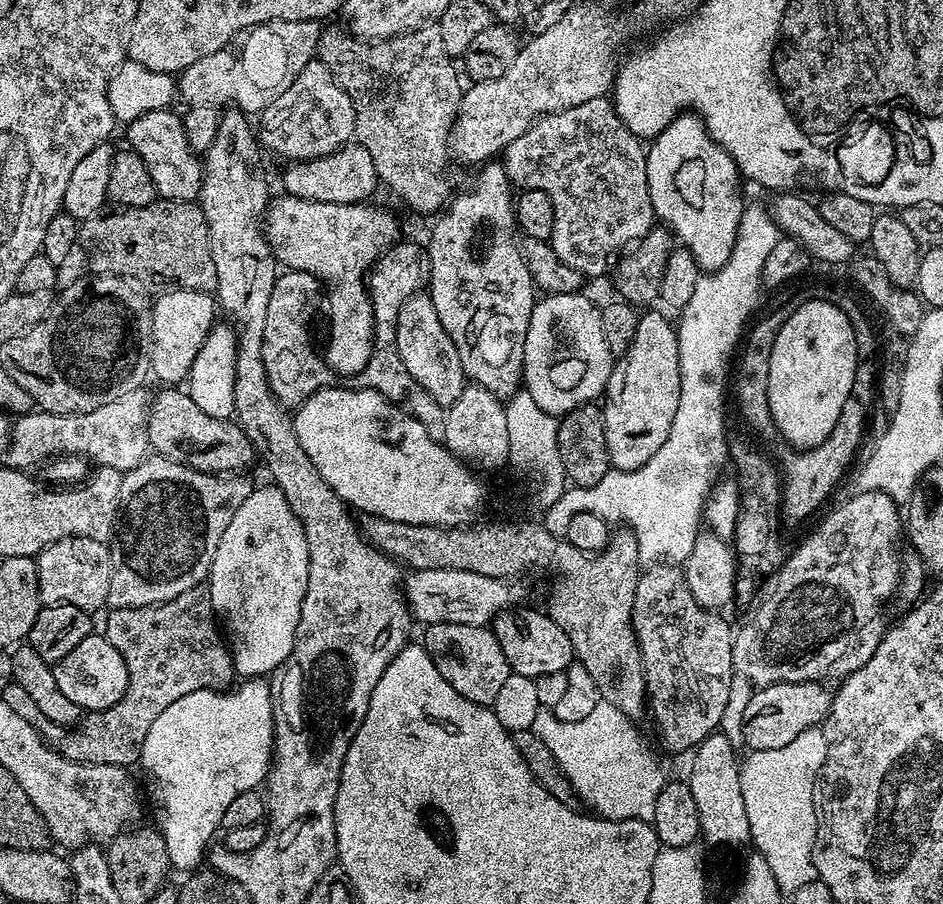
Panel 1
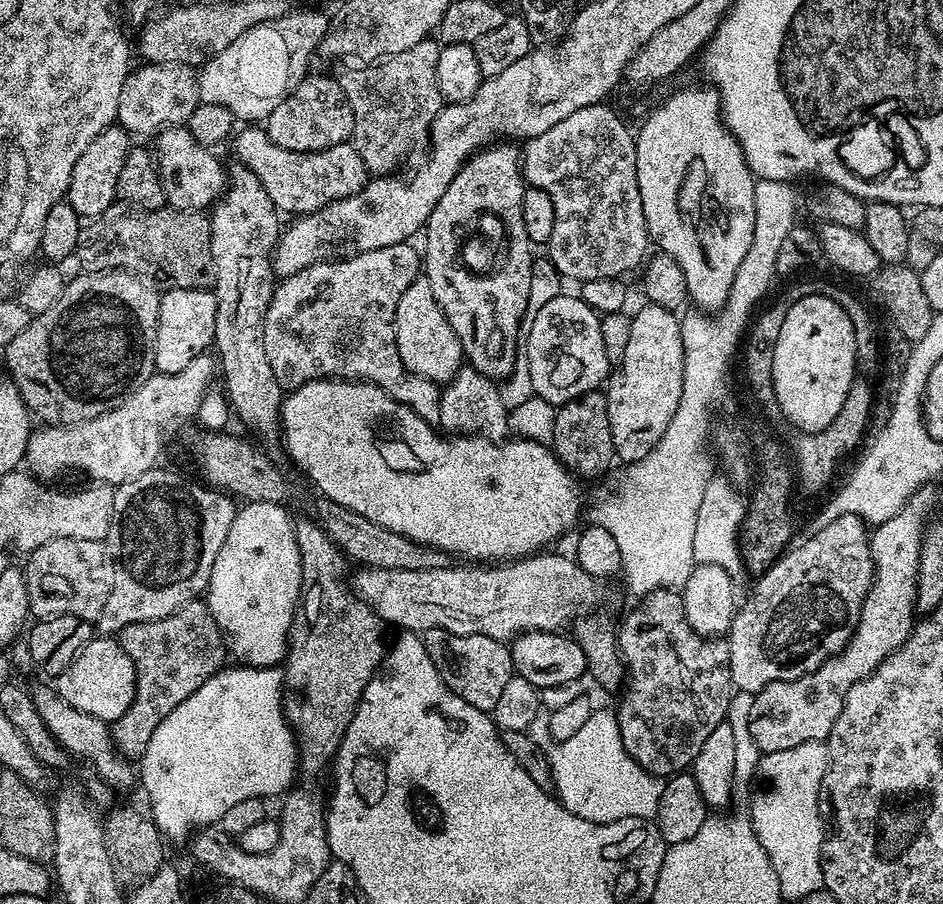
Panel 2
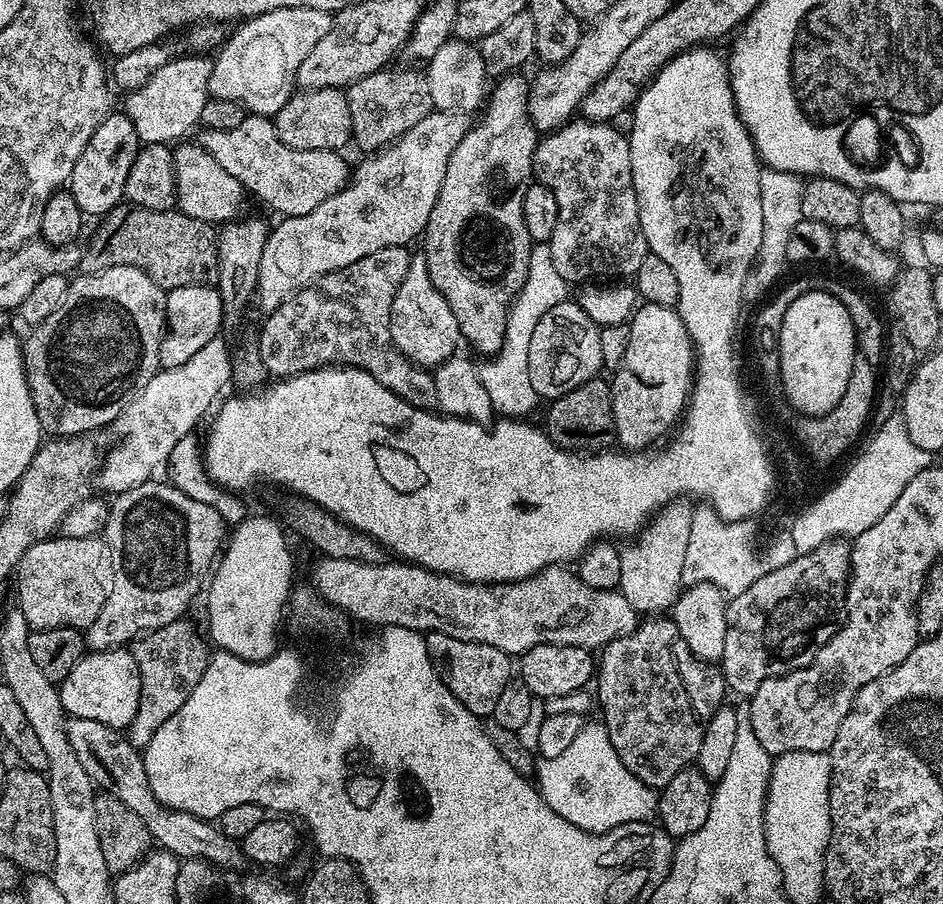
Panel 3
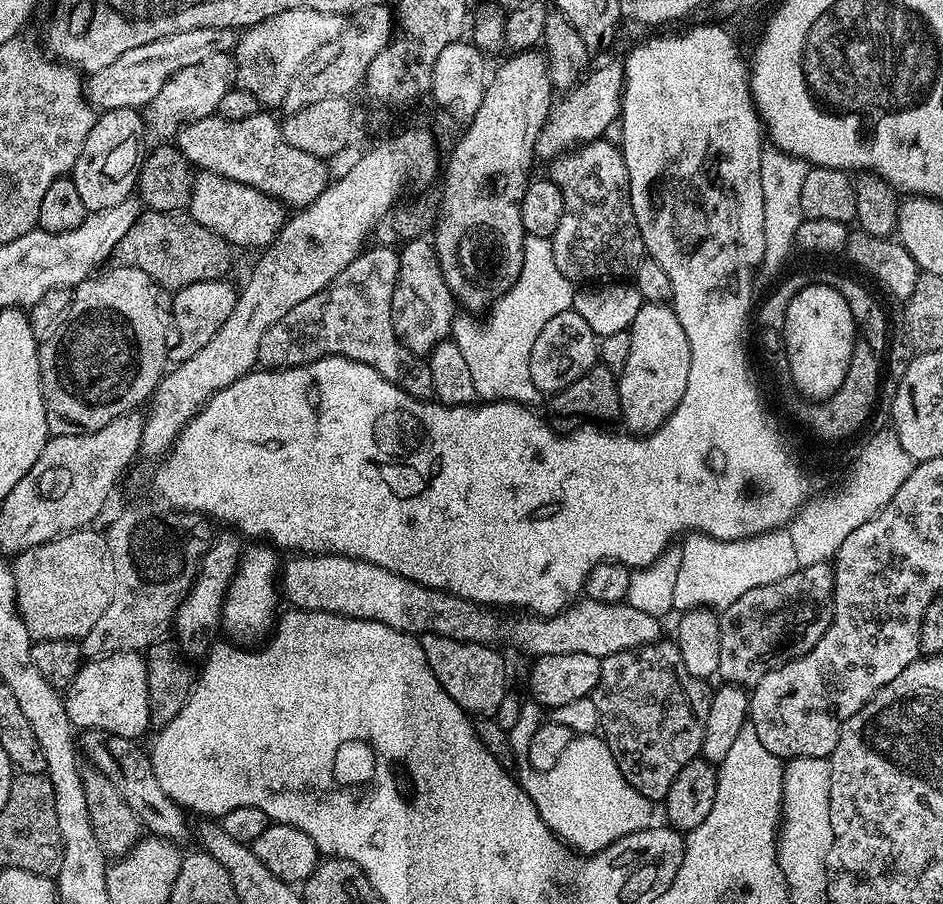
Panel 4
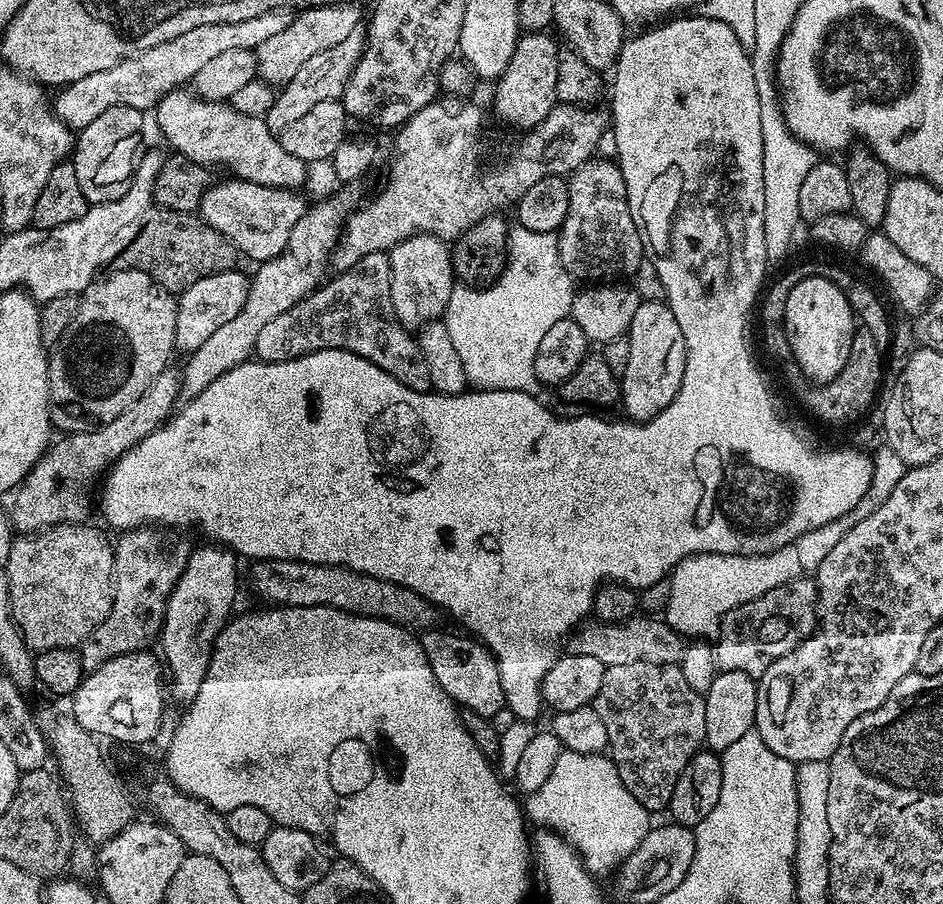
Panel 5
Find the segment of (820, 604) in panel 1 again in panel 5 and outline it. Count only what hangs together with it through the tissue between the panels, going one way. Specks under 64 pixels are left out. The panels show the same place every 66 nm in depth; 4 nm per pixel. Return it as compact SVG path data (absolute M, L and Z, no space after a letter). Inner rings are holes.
M815 579L792 580L774 590L766 590L766 594L762 594L762 598L754 598L754 602L746 602L742 606L738 606L722 618L720 635L714 640L716 667L721 672L742 670L746 674L759 678L775 660L782 658L782 654L790 654L790 650L799 646L816 629L817 623L818 589Z

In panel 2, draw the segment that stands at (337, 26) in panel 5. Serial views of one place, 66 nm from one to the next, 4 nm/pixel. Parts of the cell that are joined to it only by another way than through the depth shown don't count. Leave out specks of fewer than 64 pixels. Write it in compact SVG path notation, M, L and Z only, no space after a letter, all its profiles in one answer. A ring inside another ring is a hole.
M289 11L287 16L279 16L277 20L267 20L258 26L250 26L246 34L238 34L226 50L222 50L213 60L208 60L198 72L200 85L200 103L226 106L233 117L240 122L264 122L268 115L276 109L288 95L300 85L309 71L308 63L312 55L317 55L322 38L328 33L330 20L320 12Z

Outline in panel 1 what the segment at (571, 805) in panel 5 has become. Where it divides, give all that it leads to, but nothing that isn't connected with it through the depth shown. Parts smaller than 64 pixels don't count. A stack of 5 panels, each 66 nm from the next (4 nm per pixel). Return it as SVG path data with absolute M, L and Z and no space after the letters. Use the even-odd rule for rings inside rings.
M599 699L594 710L578 722L560 721L552 710L542 710L531 730L550 746L558 766L572 784L573 793L589 804L595 815L605 820L646 820L654 818L658 794L666 783L654 753L635 728L633 717L622 714L618 706Z

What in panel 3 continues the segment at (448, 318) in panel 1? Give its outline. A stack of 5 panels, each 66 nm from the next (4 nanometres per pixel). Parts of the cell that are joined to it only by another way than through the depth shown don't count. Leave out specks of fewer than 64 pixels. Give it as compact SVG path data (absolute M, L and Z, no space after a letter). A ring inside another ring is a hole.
M520 74L499 77L495 84L496 89L491 89L479 113L480 121L477 124L475 121L469 127L462 142L454 146L454 154L450 154L450 162L446 166L446 174L434 202L434 210L430 210L430 218L422 237L422 255L428 267L430 282L438 286L438 294L442 294L442 298L446 298L446 303L450 305L450 310L454 310L454 318L458 318L460 334L466 344L468 340L470 347L477 348L483 354L500 351L508 310L526 282L530 254L534 247L526 230L526 218L522 218L522 198L528 185L534 180L532 159L538 143L538 133L528 117L530 84Z

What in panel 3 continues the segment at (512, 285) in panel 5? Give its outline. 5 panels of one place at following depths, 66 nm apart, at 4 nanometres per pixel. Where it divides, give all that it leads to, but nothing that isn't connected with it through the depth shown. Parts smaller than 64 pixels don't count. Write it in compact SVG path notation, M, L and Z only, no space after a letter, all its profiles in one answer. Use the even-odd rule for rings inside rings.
M544 242L537 243L530 254L526 282L508 310L500 351L489 355L485 359L488 361L478 367L478 378L482 380L482 386L486 386L486 394L490 394L493 413L504 418L524 418L529 415L527 412L535 410L536 403L541 403L542 398L534 390L534 382L530 382L530 337L534 334L534 326L538 326L538 321L542 319L542 314L569 299L569 296L570 285L554 267L551 247Z

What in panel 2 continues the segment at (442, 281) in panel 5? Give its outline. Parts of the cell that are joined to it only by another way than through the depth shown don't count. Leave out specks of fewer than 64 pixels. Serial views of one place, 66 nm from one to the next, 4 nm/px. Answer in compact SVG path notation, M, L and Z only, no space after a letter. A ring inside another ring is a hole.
M418 278L406 290L406 294L398 298L398 310L392 322L397 336L398 354L406 370L441 386L449 384L460 373L465 358L458 334L454 334L446 314L442 314L442 306L438 306L434 290L430 290L427 280Z

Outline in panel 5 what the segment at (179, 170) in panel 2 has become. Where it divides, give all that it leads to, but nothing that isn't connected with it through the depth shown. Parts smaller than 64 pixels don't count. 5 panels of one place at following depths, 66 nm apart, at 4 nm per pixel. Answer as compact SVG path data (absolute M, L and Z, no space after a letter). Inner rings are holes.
M227 178L222 184L213 183L202 198L198 215L218 234L222 234L236 247L241 257L249 256L255 262L263 262L282 254L290 232L304 216L306 203L299 191L291 188L262 186L249 180Z

